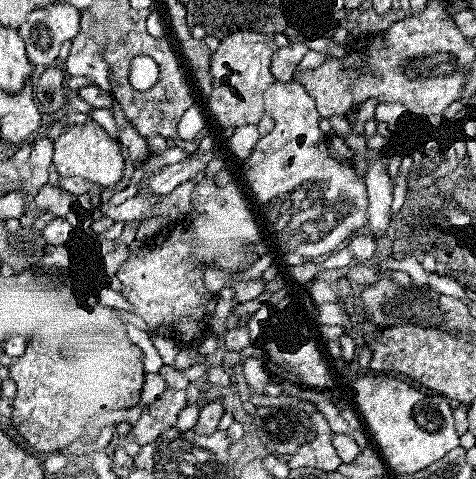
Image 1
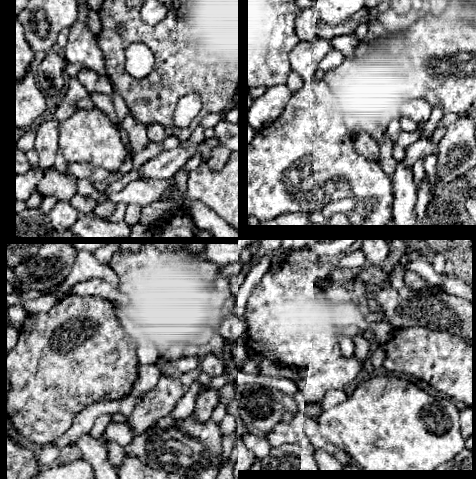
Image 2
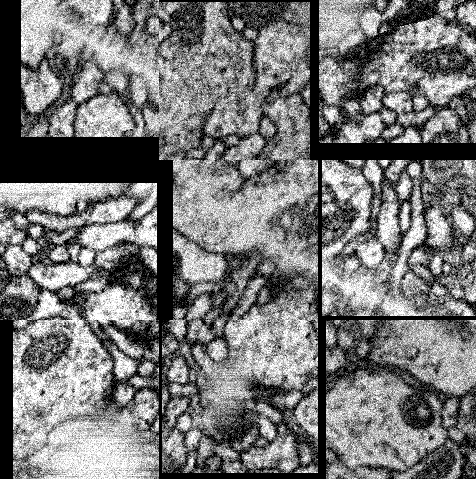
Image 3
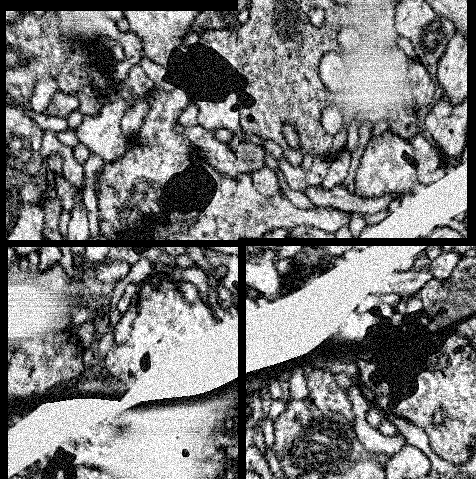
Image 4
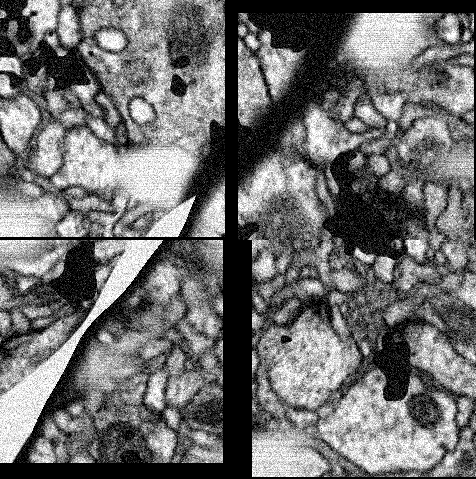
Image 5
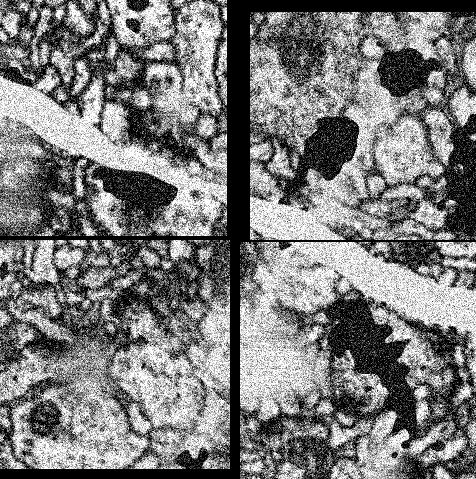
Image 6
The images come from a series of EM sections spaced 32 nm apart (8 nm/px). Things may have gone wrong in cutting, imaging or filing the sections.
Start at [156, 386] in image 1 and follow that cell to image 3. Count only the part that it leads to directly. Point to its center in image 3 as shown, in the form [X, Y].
[122, 395]

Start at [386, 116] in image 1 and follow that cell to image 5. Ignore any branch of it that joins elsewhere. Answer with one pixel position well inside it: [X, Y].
[371, 118]

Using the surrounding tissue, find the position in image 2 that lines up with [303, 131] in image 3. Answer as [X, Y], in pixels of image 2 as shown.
[331, 118]

